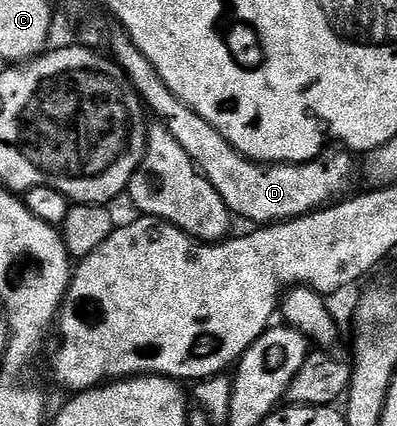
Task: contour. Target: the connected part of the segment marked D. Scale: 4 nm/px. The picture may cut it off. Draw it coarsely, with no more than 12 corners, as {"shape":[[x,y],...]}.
{"shape":[[125,27],[108,53],[230,215],[288,222],[346,193],[354,155],[244,158],[163,84]]}

